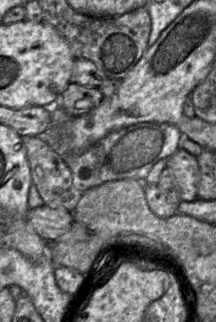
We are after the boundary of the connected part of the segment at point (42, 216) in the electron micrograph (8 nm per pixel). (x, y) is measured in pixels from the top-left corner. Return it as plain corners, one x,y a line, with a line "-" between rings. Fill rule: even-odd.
43,205
27,212
27,221
46,242
56,242
68,233
74,222
71,212

